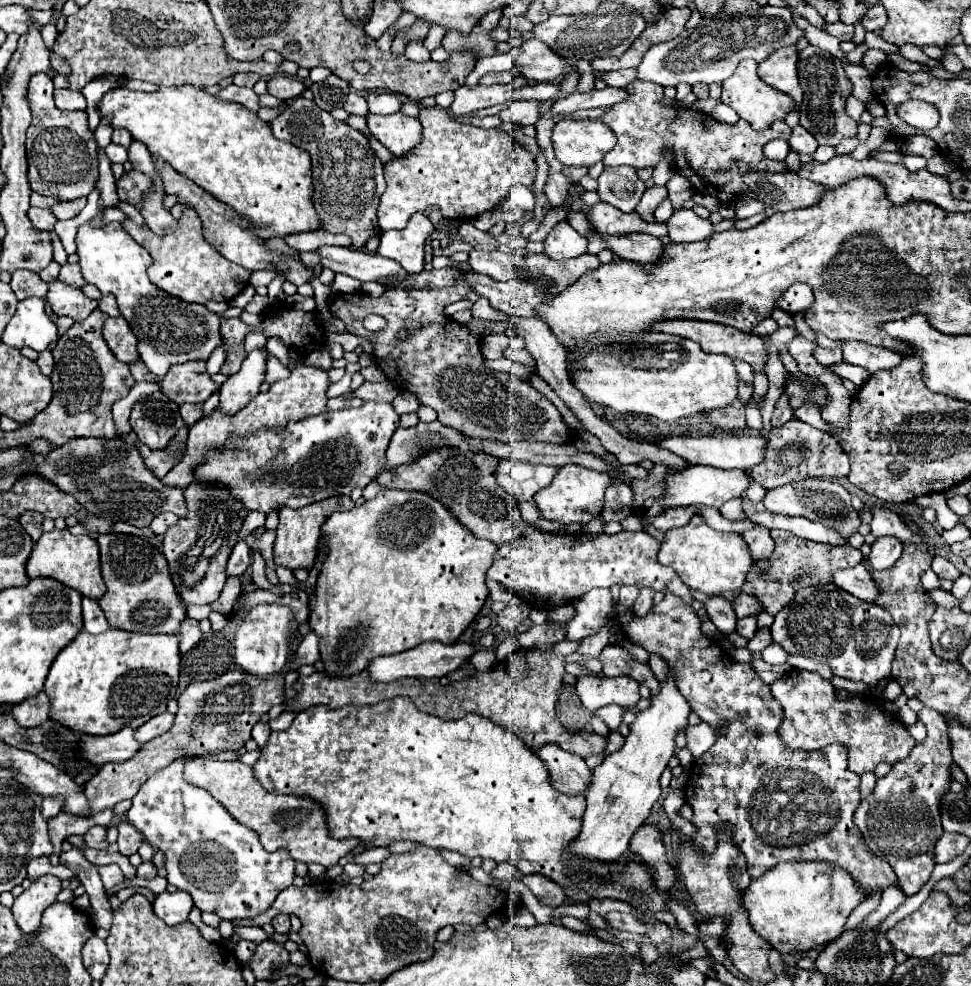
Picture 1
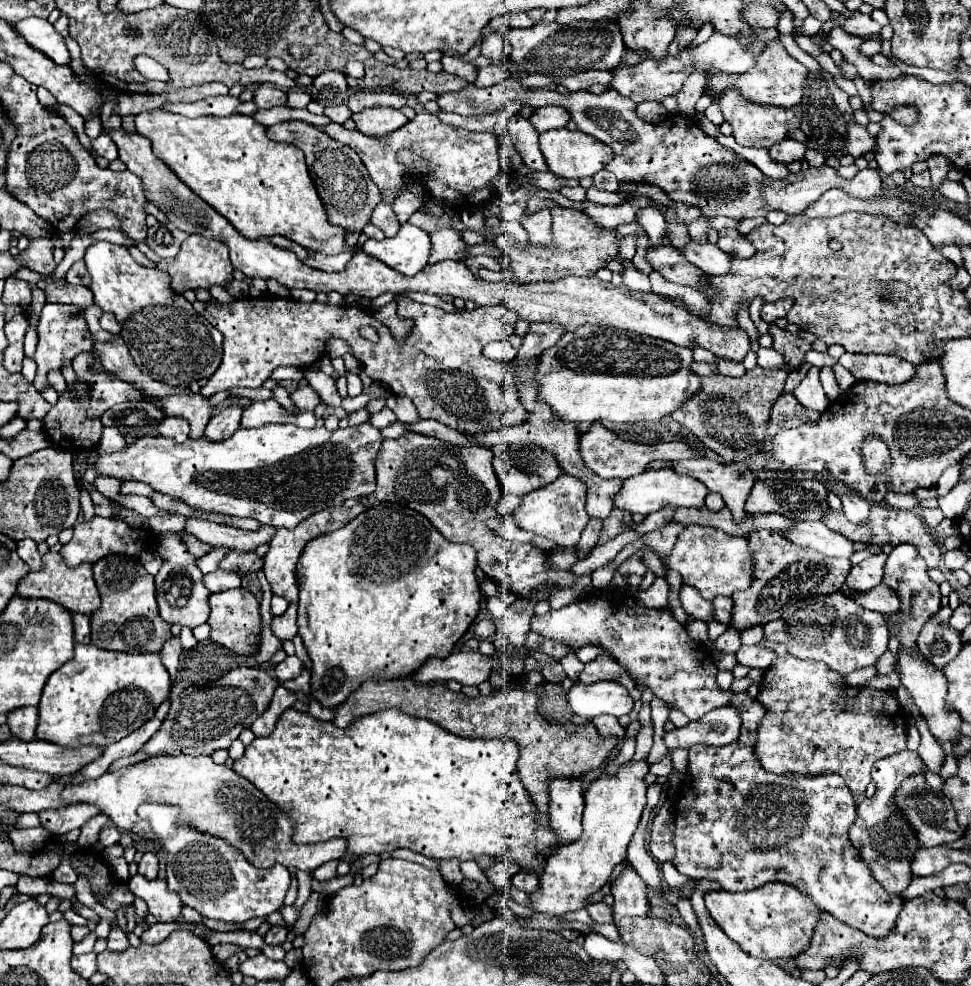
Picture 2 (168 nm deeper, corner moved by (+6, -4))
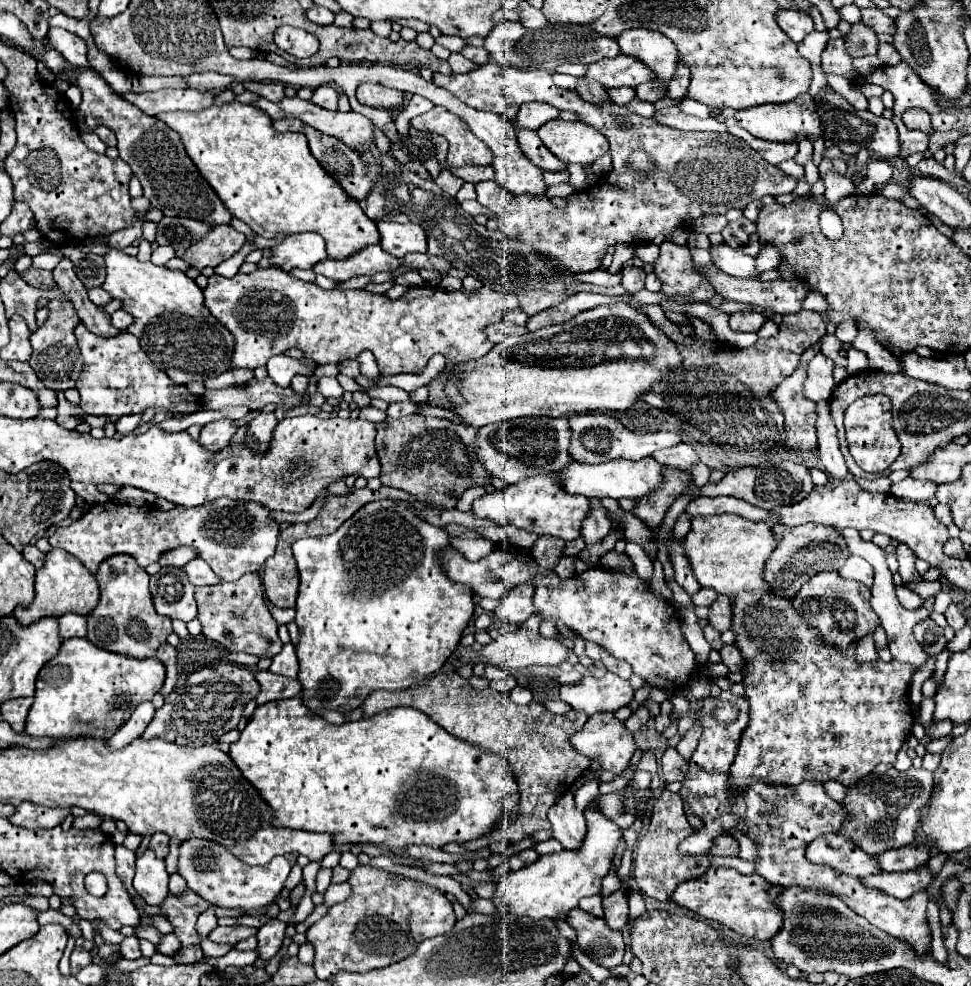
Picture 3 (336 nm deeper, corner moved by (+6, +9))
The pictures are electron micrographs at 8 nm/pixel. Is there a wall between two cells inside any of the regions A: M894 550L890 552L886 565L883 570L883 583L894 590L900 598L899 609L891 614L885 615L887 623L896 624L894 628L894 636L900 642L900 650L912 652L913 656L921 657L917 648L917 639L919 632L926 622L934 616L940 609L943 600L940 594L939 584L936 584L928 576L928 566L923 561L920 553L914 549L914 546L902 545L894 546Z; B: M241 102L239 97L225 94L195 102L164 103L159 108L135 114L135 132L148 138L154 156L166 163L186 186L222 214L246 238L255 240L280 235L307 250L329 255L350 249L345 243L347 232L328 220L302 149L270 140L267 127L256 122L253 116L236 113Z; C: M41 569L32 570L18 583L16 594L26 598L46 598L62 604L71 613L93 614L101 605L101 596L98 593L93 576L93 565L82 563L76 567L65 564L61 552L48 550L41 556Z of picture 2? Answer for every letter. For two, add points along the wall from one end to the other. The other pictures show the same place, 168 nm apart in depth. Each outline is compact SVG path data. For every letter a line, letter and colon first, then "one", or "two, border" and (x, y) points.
A: one
B: two, border (160, 108), (181, 113), (188, 117), (209, 114), (223, 116), (235, 113)
C: one

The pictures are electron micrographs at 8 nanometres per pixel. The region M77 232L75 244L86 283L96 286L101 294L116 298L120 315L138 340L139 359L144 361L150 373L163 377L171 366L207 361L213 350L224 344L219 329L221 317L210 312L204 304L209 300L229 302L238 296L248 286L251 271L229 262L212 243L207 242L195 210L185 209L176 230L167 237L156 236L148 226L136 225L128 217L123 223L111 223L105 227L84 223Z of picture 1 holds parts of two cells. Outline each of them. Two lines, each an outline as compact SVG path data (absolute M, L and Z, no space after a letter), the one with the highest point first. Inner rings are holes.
M185 209L178 220L176 230L167 237L158 237L148 226L136 225L128 217L123 222L128 235L152 257L148 275L152 283L167 294L184 302L204 305L209 300L229 302L249 284L251 271L229 262L220 251L207 242L203 235L201 220L192 209Z
M88 222L77 232L75 244L86 283L96 286L101 294L116 298L120 315L138 340L139 359L144 361L150 373L163 377L171 366L207 361L213 350L224 344L219 314L210 312L205 305L173 297L152 283L148 275L152 257L128 235L123 223L93 227Z

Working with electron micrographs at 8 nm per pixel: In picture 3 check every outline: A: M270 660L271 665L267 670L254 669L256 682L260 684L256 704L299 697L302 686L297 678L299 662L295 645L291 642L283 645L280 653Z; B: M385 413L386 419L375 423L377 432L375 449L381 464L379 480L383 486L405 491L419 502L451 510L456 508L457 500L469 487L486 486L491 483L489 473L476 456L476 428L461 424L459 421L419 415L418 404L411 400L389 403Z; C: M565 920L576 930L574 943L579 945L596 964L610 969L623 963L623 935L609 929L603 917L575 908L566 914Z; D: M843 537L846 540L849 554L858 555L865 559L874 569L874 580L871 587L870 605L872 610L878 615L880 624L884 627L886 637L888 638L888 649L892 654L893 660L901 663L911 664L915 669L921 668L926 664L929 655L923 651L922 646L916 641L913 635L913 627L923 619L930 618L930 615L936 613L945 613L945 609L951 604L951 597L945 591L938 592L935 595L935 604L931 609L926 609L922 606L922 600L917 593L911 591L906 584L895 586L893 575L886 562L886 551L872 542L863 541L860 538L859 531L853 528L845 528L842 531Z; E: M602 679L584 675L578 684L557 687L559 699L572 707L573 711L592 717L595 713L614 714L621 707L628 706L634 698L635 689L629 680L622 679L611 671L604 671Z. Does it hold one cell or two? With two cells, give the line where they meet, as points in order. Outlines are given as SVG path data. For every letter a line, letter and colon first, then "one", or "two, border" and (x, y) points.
A: two, border (267, 670), (283, 676), (296, 678)
B: two, border (417, 414), (412, 413), (398, 417), (386, 416)
C: one
D: two, border (895, 586), (894, 591), (898, 601), (903, 606), (915, 610), (922, 606)
E: one

